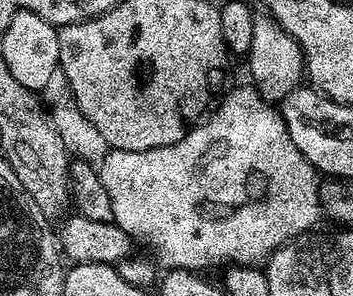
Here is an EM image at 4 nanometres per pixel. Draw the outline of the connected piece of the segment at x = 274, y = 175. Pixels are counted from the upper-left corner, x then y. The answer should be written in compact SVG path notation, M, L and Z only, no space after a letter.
M252 86L231 89L226 94L225 101L217 109L215 108L208 113L208 116L210 116L206 124L201 124L198 128L190 127L186 131L185 137L179 142L175 142L166 148L152 148L151 150L143 150L142 152L114 148L106 153L105 160L99 167L101 181L107 190L107 194L111 198L111 206L113 207L112 222L121 227L132 238L136 238L138 241L140 239L146 240L157 251L158 257L156 256L156 259L162 265L165 263L166 265L164 267L169 270L174 268L205 270L201 268L209 268L212 264L222 263L221 265L224 265L226 262L230 265L264 265L277 248L283 244L290 243L294 238L304 237L308 233L305 231L308 228L315 227L317 219L323 216L323 192L319 184L317 188L318 173L306 162L303 154L299 154L295 142L291 142L291 134L287 130L285 120L281 117L280 111L272 103L265 101L257 93L257 89Z

